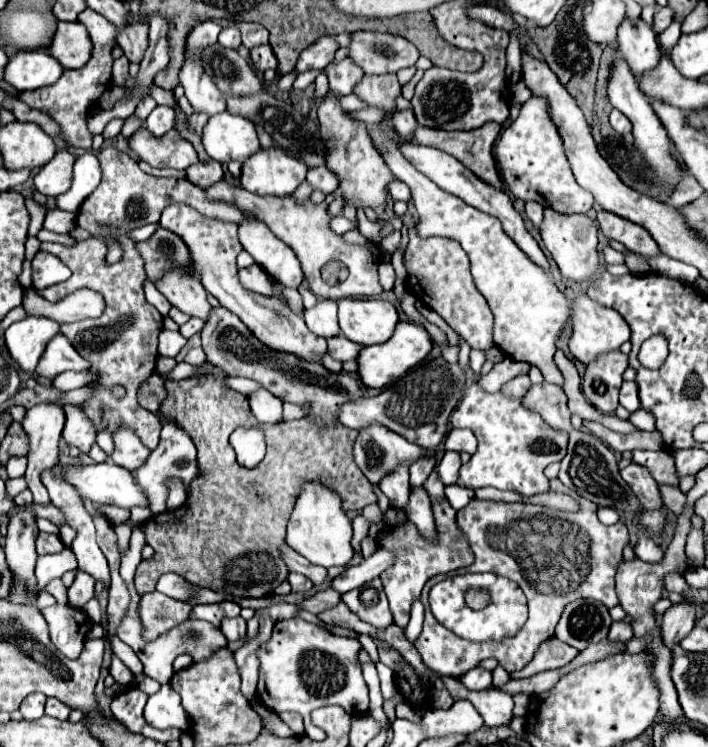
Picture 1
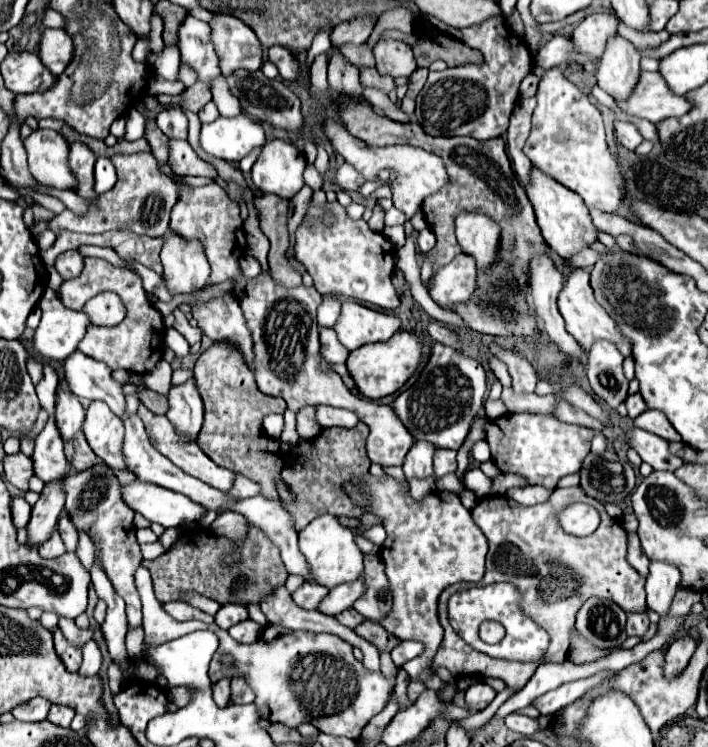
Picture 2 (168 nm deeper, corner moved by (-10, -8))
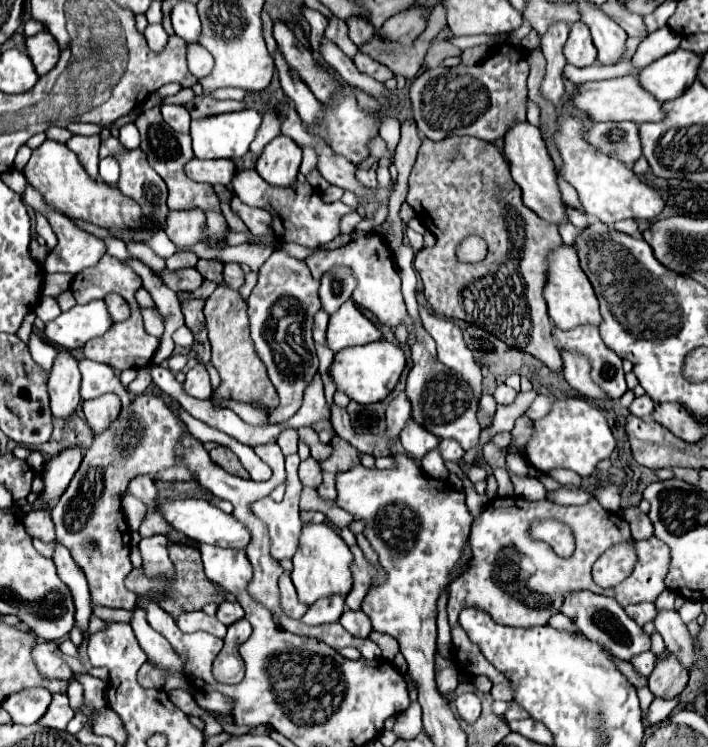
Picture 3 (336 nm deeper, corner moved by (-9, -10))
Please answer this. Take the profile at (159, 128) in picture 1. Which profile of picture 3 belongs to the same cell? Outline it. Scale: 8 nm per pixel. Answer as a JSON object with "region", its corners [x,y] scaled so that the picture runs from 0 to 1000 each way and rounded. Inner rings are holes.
{"region":[[[233,139],[227,142],[227,150],[230,150],[230,158],[233,163],[250,174],[250,177],[267,177],[267,163],[270,163],[270,155],[267,150],[261,147],[261,142],[250,142],[250,139]]]}

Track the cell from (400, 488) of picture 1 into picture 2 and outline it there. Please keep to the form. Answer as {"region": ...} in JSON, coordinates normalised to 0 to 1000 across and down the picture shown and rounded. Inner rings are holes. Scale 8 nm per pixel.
{"region":[[[590,589],[585,594],[585,600],[579,600],[573,616],[571,616],[571,635],[573,643],[582,640],[605,640],[613,635],[610,629],[610,608],[613,608],[613,597],[610,594],[599,594],[596,589]]]}

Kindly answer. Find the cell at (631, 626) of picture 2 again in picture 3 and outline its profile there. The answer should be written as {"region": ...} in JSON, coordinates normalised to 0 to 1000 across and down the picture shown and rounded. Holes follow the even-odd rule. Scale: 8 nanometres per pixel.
{"region":[[[903,806],[903,809],[891,809],[891,811],[886,811],[883,814],[883,819],[886,819],[886,825],[888,827],[894,827],[903,838],[908,838],[908,835],[914,835],[917,830],[922,830],[925,827],[925,809],[919,809],[919,806]]]}

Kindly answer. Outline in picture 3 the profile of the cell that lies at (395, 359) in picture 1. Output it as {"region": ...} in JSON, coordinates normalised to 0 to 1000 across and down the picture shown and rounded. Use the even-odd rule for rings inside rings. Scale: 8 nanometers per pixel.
{"region":[[[532,455],[516,463],[501,463],[476,471],[470,487],[465,490],[465,503],[473,511],[476,522],[490,527],[504,541],[527,541],[541,535],[558,519],[569,493],[572,493],[569,469],[561,461],[552,461],[547,455]]]}

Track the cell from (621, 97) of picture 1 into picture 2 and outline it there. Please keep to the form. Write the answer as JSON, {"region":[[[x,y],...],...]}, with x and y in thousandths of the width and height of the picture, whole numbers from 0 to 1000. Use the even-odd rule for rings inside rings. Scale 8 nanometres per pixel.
{"region":[[[879,48],[862,51],[862,59],[847,78],[842,104],[845,115],[867,134],[887,134],[904,107],[904,72],[898,70],[895,59]]]}

